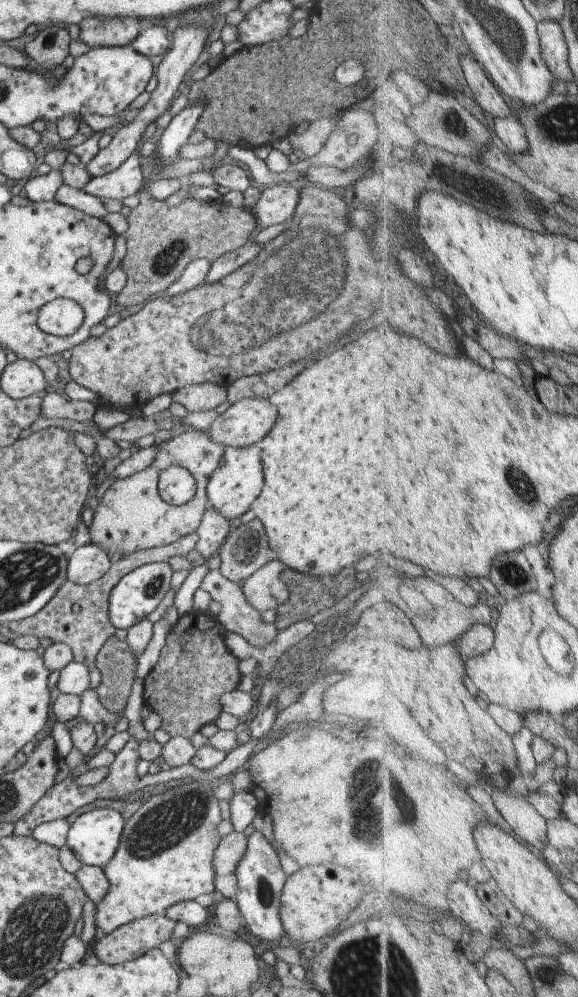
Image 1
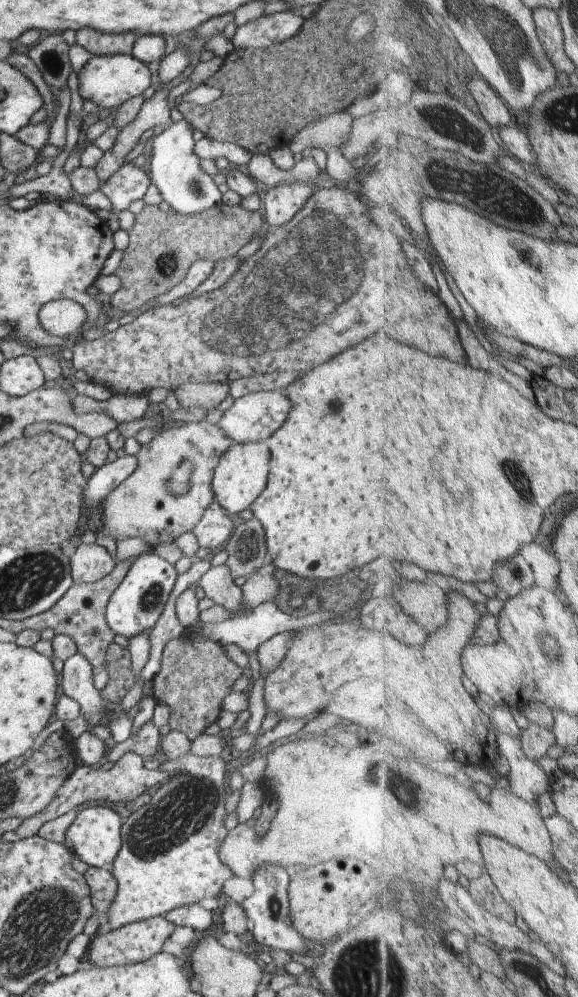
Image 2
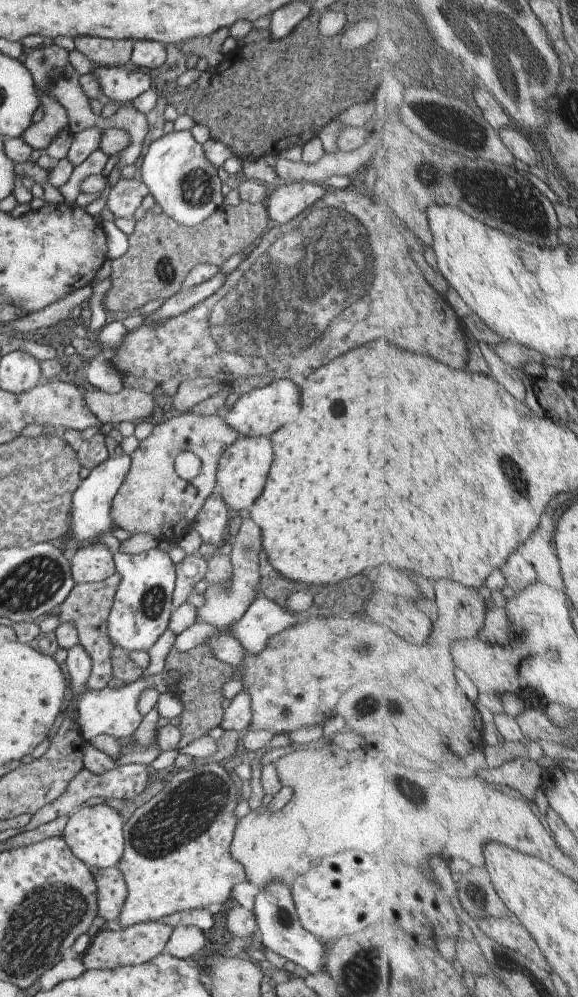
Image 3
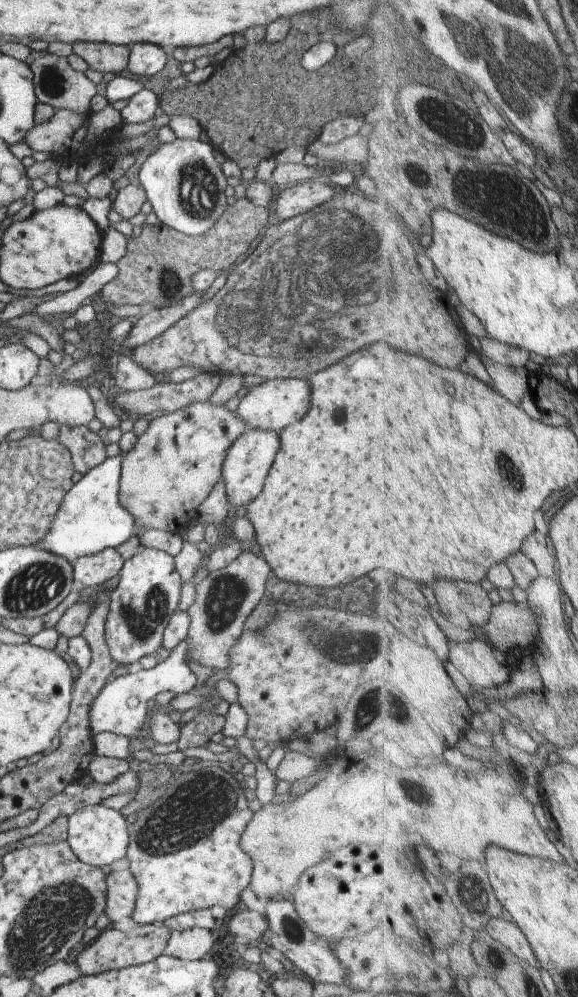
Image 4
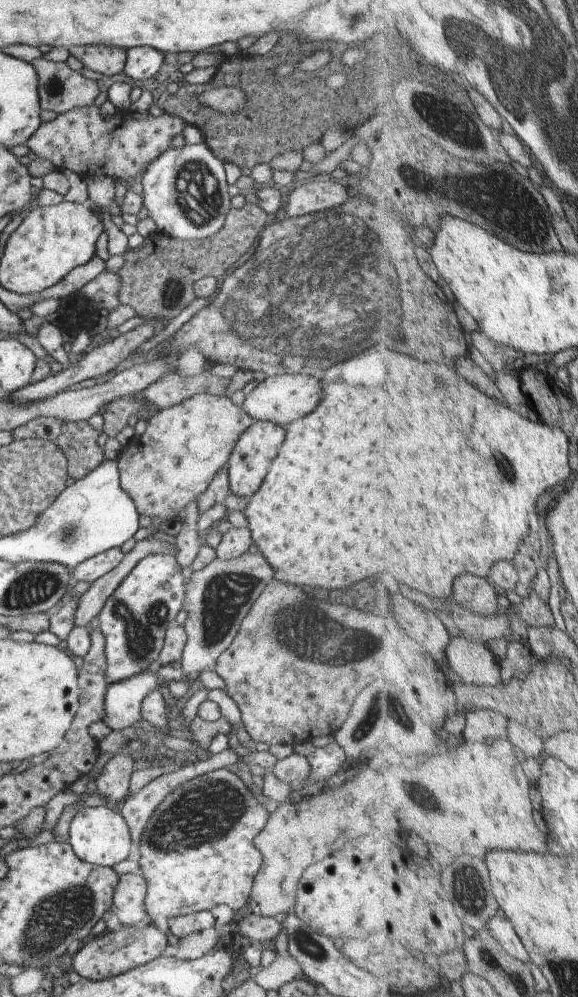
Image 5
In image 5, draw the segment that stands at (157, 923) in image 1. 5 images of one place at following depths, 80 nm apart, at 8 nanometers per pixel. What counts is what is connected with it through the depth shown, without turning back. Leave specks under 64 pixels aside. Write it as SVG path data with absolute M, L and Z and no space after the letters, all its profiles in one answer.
M152 924L143 929L137 926L123 926L115 932L106 930L79 946L78 951L72 956L72 969L81 979L103 980L160 957L167 945L166 942L166 935Z

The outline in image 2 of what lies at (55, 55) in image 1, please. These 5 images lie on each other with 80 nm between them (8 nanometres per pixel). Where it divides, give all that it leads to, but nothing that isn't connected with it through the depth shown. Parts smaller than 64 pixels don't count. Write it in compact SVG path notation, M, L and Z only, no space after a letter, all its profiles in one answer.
M49 34L39 38L39 42L29 48L26 56L34 62L43 80L59 90L71 69L67 50L68 46L63 42L61 34Z

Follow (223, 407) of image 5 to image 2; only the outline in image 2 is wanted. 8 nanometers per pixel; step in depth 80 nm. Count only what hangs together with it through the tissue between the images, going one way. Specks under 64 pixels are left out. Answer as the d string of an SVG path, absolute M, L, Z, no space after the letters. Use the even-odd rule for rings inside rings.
M204 421L183 422L177 426L165 427L162 433L140 446L135 455L135 470L105 495L101 510L103 534L111 536L114 541L116 538L135 537L153 548L156 544L171 543L181 534L191 532L207 505L214 499L210 487L212 474L219 458L232 443L216 424ZM183 460L193 462L193 478L189 482L188 492L175 497L165 490L163 483Z

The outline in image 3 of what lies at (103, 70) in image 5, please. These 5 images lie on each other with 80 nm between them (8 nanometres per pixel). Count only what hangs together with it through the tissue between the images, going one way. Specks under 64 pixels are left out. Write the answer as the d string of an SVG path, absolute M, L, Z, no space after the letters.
M77 36L74 48L93 62L93 67L121 66L127 64L131 54L131 40L101 40Z

